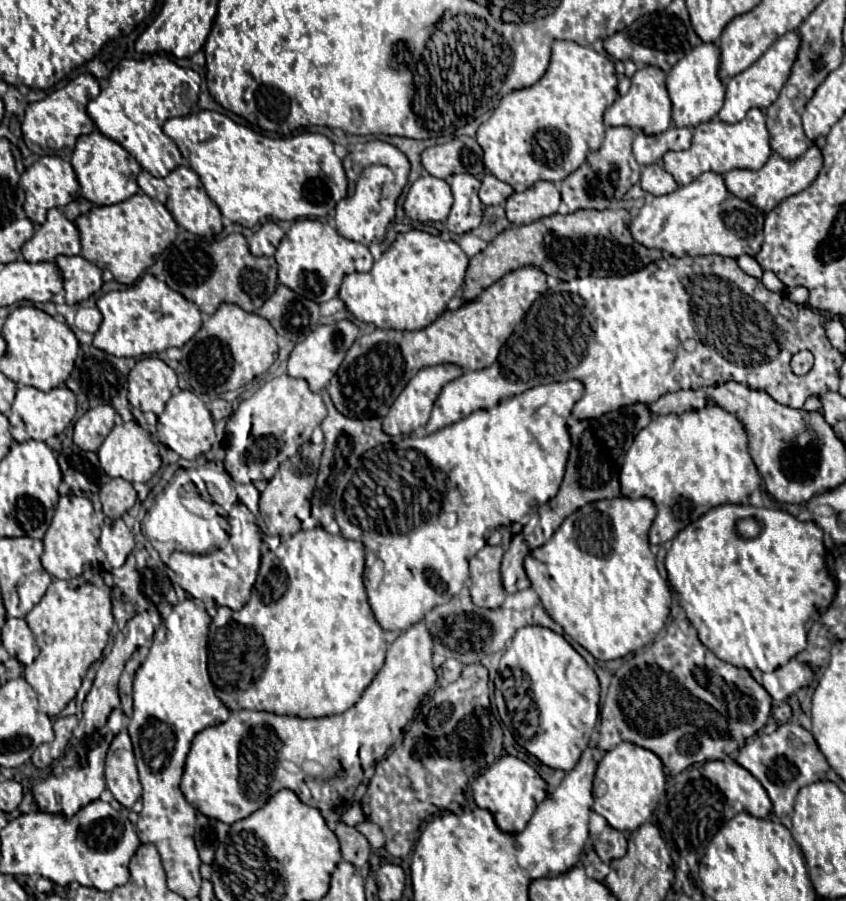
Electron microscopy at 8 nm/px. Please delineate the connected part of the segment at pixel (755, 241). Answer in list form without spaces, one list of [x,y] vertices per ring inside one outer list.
[[[703,173],[701,177],[693,179],[689,185],[683,185],[679,189],[675,189],[669,195],[661,195],[661,197],[653,197],[649,199],[639,215],[633,219],[631,223],[631,235],[637,243],[649,247],[649,249],[659,249],[659,251],[667,251],[675,257],[683,257],[683,255],[723,255],[723,257],[739,257],[743,253],[755,257],[761,249],[763,243],[763,215],[751,207],[747,201],[735,199],[727,187],[721,175],[717,173]]]

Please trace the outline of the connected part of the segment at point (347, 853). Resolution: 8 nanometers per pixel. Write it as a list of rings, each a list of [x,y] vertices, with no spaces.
[[[341,821],[335,827],[335,835],[339,837],[341,855],[343,855],[345,861],[355,865],[355,869],[361,869],[363,865],[369,863],[371,845],[365,839],[365,835],[361,835],[355,827],[349,827],[349,825],[341,823]]]

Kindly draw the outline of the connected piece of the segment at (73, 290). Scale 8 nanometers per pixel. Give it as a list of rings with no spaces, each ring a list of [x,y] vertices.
[[[61,255],[57,257],[57,267],[61,269],[63,275],[67,305],[77,305],[89,299],[103,285],[101,269],[83,257]]]

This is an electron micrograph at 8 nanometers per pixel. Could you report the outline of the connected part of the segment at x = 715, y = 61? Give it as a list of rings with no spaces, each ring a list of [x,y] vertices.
[[[701,43],[691,49],[673,69],[667,73],[667,91],[673,103],[673,121],[679,127],[695,127],[699,123],[711,121],[725,99],[725,83],[719,77],[721,51],[715,43]]]

